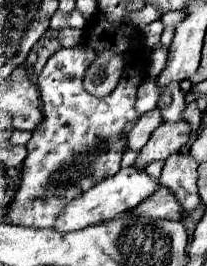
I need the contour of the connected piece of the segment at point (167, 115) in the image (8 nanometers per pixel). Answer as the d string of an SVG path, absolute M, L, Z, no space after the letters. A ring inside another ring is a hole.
M178 83L172 85L172 99L174 99L172 105L166 107L166 109L162 109L162 119L166 123L176 123L176 121L182 121L184 119L182 113L186 109L186 99L184 99L184 93L180 91L180 85Z

